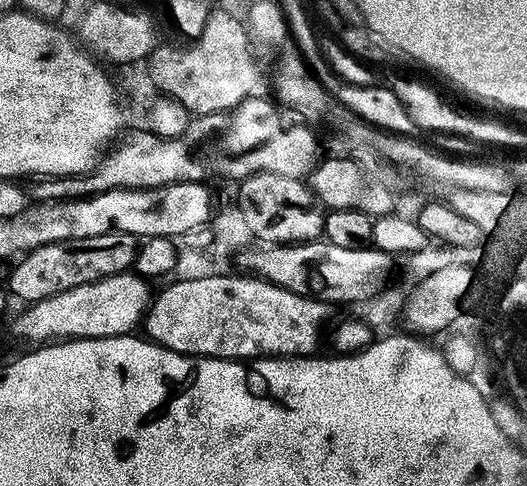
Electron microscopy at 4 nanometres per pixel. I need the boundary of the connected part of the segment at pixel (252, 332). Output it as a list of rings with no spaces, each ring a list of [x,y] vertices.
[[[239,274],[240,276],[196,276],[193,280],[176,280],[168,284],[160,293],[155,293],[154,299],[148,305],[147,313],[142,321],[142,328],[148,332],[147,339],[161,344],[163,348],[169,348],[180,352],[183,356],[209,356],[219,360],[259,360],[270,356],[311,356],[317,351],[316,343],[320,340],[320,331],[328,320],[329,305],[323,300],[314,300],[311,296],[294,294],[282,286],[272,284],[269,280],[262,280],[252,274]]]

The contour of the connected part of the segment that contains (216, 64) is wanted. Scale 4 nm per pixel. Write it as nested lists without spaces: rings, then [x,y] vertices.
[[[213,11],[209,15],[206,30],[202,32],[195,42],[188,42],[183,48],[180,44],[159,43],[155,51],[148,57],[150,75],[154,86],[159,93],[172,96],[193,117],[214,114],[215,112],[227,113],[257,91],[256,83],[260,80],[260,72],[256,69],[256,60],[252,57],[252,44],[250,32],[245,21],[228,12]]]

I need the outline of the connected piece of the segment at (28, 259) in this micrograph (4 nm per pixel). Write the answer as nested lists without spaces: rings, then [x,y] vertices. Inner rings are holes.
[[[111,232],[94,238],[59,240],[53,244],[43,244],[23,253],[15,261],[12,273],[8,276],[7,291],[13,297],[24,300],[25,305],[38,303],[40,299],[50,298],[59,292],[94,283],[108,275],[127,272],[133,267],[138,251],[137,237],[125,232]],[[16,295],[16,296],[15,296]]]

